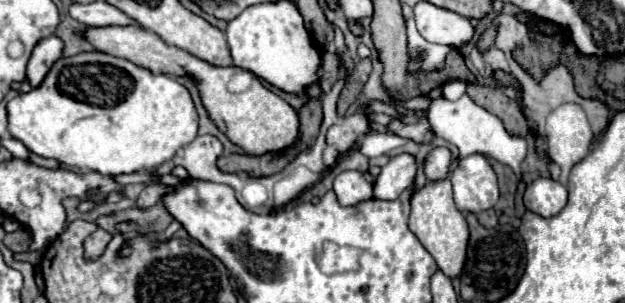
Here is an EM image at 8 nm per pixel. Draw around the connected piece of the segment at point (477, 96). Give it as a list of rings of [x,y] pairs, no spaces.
[[[472,83],[472,85],[468,85],[466,93],[472,97],[474,103],[484,107],[486,111],[492,111],[492,115],[496,115],[504,123],[504,129],[510,135],[516,135],[516,137],[528,135],[528,123],[526,123],[526,119],[520,111],[518,101],[504,95],[498,87],[474,85]]]

